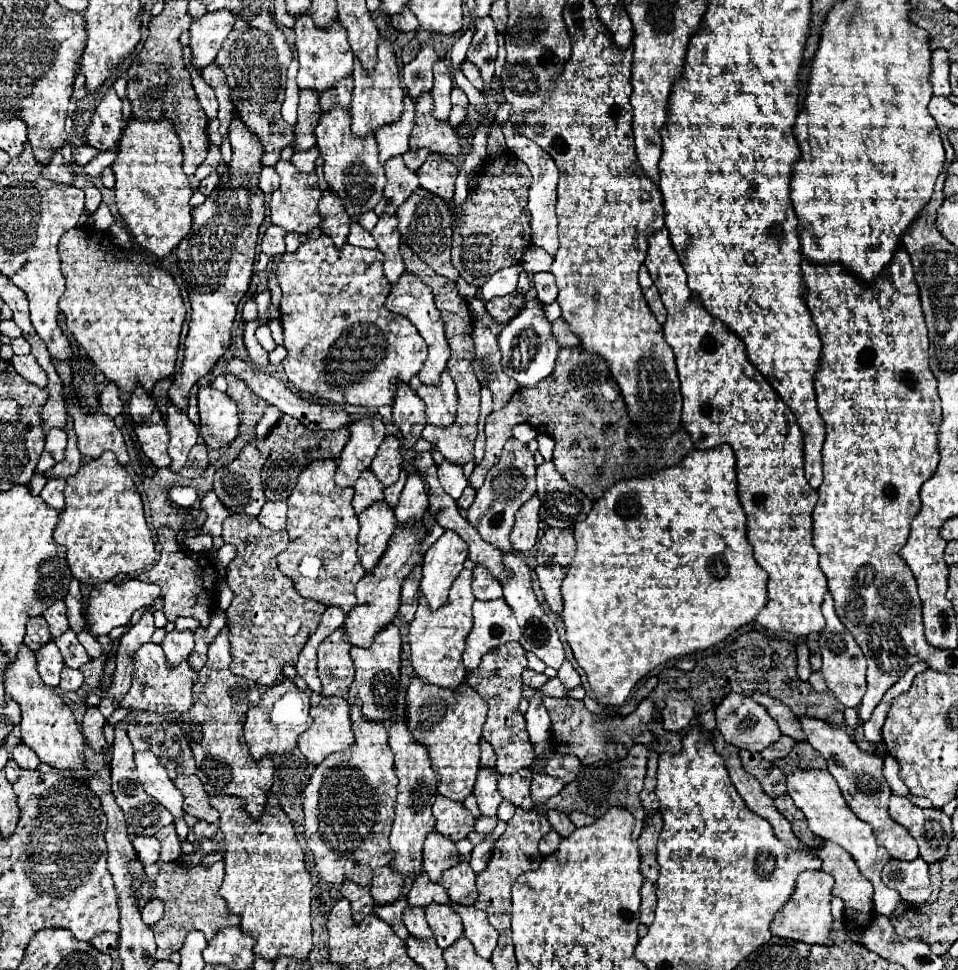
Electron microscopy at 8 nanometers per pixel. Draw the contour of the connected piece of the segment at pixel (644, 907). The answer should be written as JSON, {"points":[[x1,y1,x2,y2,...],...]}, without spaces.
{"points":[[645,880,643,882,643,888,641,888,641,922,647,924,647,926,653,922,655,904,657,904,655,886,649,880]]}

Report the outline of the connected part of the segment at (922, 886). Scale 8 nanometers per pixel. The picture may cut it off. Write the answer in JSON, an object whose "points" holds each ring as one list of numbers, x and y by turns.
{"points":[[891,858,881,872,881,878,889,888,897,890,901,898,913,906,925,904,931,894,929,868,921,858,911,862]]}

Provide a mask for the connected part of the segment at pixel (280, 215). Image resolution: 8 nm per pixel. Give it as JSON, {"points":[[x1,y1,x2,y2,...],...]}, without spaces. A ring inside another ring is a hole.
{"points":[[279,160,275,166,277,174,281,176,281,186,271,194,271,222,275,226,285,228,287,232,297,232,297,234,309,234,313,228,317,228,319,222,319,210,317,210,317,202,321,198,321,190,317,186,317,176,313,174,305,174,301,170,297,170,293,166,291,160]]}

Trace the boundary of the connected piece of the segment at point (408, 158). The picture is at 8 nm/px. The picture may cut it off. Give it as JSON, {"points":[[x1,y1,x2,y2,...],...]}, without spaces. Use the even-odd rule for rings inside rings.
{"points":[[419,148,419,150,409,150,409,152,405,152,405,154,403,154,403,160,405,160,407,168,415,172,415,170,425,162,427,156,429,156,429,152,427,152,425,148]]}

